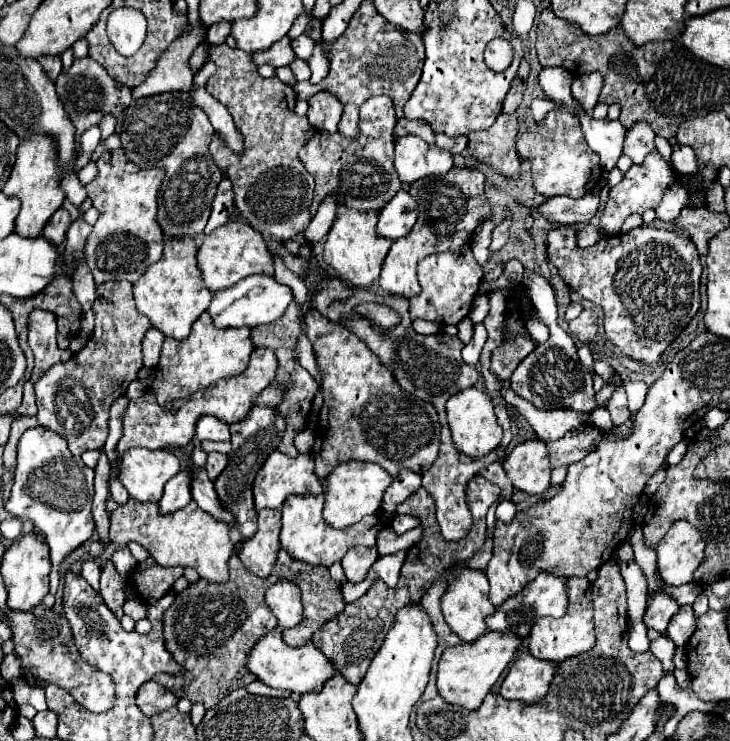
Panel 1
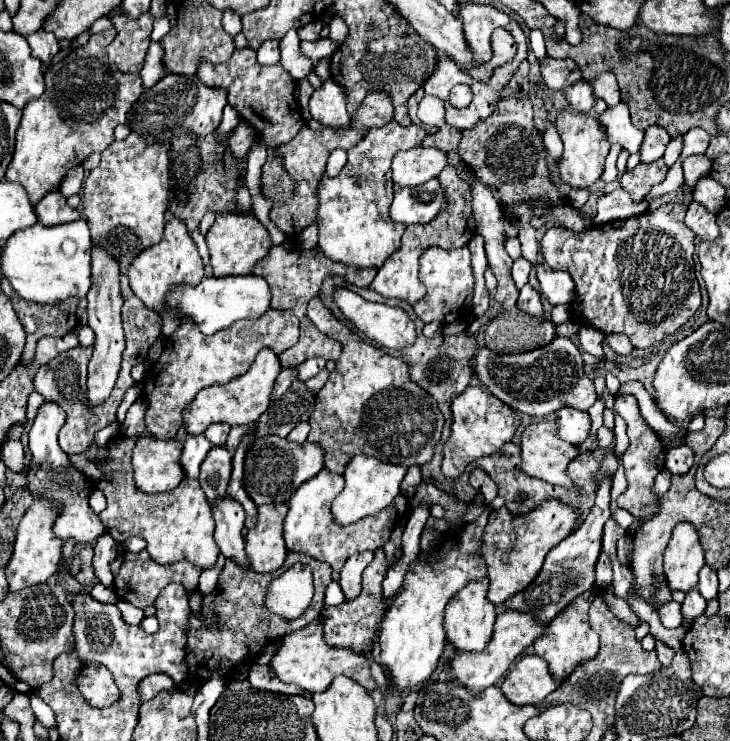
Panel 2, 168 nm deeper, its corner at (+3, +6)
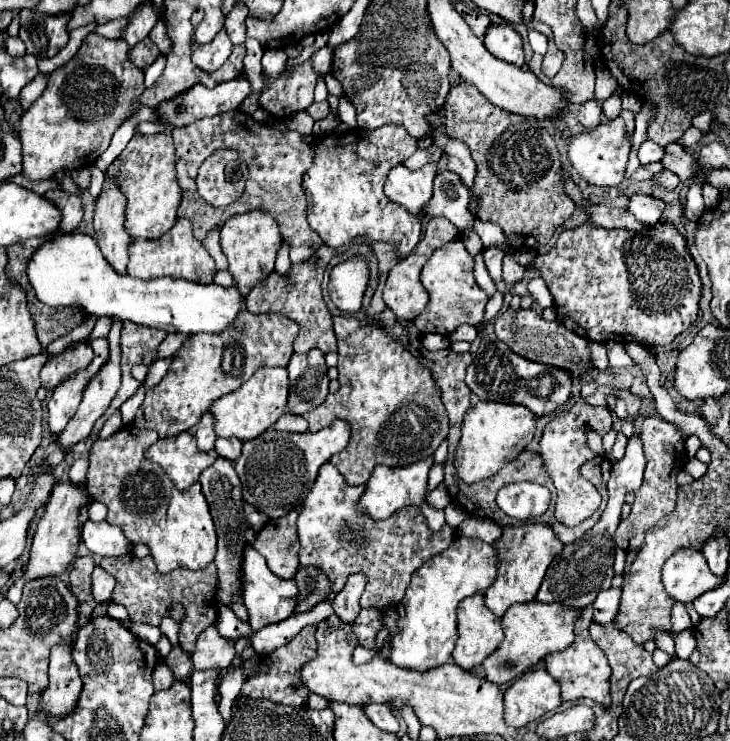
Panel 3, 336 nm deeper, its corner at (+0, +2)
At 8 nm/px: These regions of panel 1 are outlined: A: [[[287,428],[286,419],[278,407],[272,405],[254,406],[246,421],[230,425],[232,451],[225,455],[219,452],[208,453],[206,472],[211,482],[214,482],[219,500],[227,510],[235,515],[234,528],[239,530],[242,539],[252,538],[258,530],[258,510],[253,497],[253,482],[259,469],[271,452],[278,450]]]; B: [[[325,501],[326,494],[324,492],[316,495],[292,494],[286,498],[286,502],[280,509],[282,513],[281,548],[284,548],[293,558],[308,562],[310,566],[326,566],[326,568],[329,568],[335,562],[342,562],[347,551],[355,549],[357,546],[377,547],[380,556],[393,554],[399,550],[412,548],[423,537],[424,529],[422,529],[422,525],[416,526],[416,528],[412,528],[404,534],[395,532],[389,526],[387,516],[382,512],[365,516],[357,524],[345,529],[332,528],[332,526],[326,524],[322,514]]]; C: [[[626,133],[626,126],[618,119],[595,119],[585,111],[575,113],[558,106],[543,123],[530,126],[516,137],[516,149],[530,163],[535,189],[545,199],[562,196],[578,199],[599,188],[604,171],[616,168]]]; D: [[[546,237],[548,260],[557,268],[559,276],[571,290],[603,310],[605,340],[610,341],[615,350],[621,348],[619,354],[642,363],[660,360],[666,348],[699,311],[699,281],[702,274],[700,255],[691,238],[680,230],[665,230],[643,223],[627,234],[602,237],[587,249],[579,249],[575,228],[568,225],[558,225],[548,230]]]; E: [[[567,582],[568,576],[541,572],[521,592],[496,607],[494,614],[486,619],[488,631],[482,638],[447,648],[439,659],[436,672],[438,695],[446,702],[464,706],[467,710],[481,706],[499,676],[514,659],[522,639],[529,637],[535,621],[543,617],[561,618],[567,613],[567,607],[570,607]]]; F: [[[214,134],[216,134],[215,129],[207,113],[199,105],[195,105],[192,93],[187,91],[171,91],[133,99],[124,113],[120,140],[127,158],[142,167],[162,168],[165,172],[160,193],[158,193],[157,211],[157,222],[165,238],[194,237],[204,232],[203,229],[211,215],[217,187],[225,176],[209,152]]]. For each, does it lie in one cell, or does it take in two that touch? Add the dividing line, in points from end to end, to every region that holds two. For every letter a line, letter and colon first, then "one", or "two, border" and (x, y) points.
A: two, border (228, 455), (226, 465), (214, 482)
B: two, border (389, 526), (377, 536), (376, 546)
C: two, border (576, 113), (583, 139), (599, 157), (603, 171)
D: one
E: two, border (488, 631), (509, 628), (521, 639)
F: one

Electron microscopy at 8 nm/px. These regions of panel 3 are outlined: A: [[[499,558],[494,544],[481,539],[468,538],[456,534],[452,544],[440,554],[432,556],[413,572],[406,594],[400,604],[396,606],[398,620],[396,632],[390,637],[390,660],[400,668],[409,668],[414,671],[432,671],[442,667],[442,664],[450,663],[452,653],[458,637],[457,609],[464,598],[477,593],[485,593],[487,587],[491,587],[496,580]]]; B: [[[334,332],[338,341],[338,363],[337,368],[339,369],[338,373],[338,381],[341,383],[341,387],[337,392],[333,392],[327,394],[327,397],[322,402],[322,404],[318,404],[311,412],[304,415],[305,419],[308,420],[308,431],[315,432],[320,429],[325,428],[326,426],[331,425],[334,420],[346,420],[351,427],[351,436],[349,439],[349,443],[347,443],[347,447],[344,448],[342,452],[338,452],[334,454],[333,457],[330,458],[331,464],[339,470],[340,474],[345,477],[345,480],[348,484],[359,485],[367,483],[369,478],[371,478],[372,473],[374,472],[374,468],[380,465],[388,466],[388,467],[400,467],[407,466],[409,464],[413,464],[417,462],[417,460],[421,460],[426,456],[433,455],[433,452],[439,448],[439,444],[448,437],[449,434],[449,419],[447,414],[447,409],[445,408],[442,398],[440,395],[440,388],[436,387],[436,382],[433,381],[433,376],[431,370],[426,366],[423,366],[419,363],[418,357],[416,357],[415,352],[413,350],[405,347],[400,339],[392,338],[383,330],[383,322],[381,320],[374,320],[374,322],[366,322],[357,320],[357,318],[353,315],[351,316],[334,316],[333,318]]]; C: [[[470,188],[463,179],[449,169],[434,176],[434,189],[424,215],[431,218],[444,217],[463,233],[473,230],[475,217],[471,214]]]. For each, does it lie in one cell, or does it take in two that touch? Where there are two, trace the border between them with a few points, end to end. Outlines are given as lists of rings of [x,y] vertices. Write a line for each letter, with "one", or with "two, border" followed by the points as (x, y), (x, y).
A: one
B: one
C: one

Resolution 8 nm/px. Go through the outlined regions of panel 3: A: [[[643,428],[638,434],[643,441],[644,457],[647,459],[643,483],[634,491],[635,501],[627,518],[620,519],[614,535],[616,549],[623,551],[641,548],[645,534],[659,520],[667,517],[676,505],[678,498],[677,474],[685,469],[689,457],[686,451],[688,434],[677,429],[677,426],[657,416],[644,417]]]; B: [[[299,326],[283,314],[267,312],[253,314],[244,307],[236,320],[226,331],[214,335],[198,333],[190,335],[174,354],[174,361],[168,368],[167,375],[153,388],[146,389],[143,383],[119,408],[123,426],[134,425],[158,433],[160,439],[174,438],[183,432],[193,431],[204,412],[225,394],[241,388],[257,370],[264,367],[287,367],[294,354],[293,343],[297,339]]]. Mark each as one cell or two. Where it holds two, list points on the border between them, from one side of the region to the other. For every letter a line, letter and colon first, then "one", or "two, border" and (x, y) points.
A: one
B: two, border (146, 389), (138, 407), (132, 424)

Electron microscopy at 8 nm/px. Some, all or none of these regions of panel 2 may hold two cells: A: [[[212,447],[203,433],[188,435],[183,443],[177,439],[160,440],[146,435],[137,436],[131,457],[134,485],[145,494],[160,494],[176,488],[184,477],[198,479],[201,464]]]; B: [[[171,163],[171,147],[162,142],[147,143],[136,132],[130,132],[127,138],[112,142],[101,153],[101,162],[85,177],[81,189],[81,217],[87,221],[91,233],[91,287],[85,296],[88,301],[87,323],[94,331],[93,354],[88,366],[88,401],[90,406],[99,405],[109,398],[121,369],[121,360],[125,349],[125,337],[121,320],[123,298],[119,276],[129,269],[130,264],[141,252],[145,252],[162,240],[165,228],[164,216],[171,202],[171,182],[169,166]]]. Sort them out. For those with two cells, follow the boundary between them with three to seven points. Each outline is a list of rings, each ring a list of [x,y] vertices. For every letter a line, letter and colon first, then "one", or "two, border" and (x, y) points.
A: two, border (183, 443), (179, 464), (184, 476)
B: two, border (93, 247), (101, 248), (122, 270)

